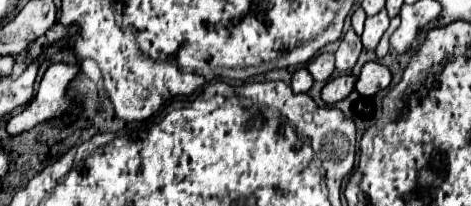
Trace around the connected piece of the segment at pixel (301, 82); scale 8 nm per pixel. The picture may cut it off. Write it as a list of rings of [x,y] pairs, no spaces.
[[[297,69],[293,73],[293,79],[291,79],[291,89],[293,93],[307,93],[313,85],[313,77],[307,69]]]

